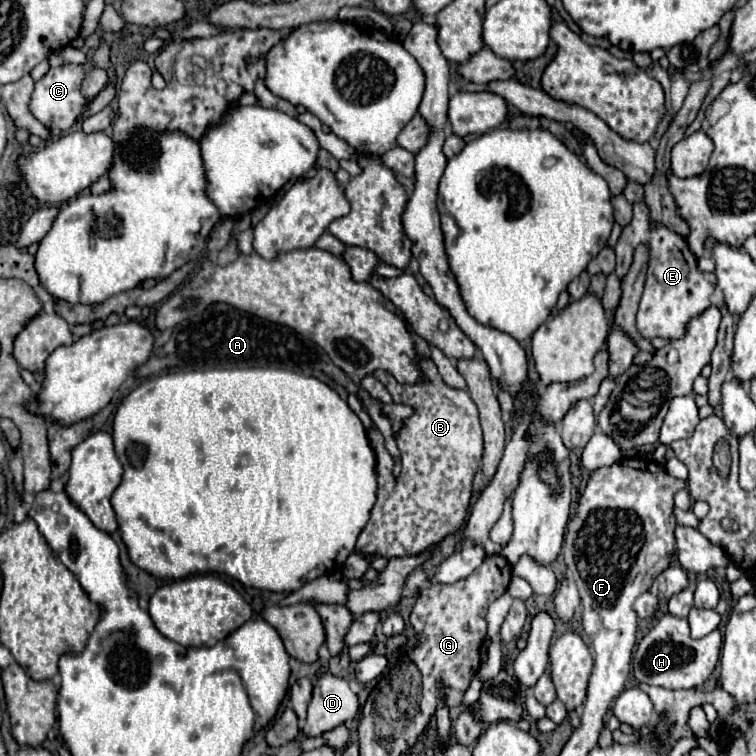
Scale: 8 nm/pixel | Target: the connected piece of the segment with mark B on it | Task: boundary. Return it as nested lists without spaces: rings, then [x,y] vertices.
[[[434,376],[430,382],[424,382],[424,384],[414,384],[410,386],[410,406],[416,408],[414,416],[412,418],[406,418],[404,424],[400,426],[398,430],[398,436],[396,436],[396,444],[400,448],[400,454],[402,454],[402,472],[396,478],[392,478],[392,458],[388,456],[388,452],[384,448],[376,450],[376,470],[378,470],[378,500],[372,508],[372,516],[366,524],[366,528],[362,530],[362,534],[358,536],[358,542],[356,542],[356,550],[358,554],[378,554],[378,556],[384,556],[384,558],[394,558],[394,556],[410,556],[410,554],[418,554],[420,550],[432,546],[432,544],[438,544],[446,534],[452,534],[456,532],[464,518],[466,518],[466,510],[468,510],[468,504],[470,504],[470,498],[472,498],[472,480],[474,480],[474,474],[480,466],[480,460],[482,460],[482,428],[480,428],[480,420],[478,420],[478,408],[476,404],[472,402],[472,398],[468,396],[468,392],[464,390],[452,390],[448,388],[440,376]]]

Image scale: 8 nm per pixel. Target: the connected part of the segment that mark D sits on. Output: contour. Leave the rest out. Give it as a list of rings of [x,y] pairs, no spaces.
[[[322,674],[314,686],[308,706],[304,736],[322,736],[324,732],[352,720],[358,714],[358,698],[344,678]]]

